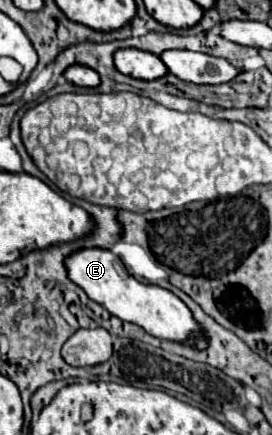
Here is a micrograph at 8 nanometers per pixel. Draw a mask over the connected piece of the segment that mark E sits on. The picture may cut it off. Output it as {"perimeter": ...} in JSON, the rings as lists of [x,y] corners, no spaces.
{"perimeter":[[[99,247],[77,249],[65,259],[65,269],[67,269],[67,277],[75,285],[79,285],[89,295],[89,299],[103,305],[111,315],[119,317],[121,321],[135,323],[159,339],[185,343],[187,335],[189,335],[189,337],[193,337],[193,343],[199,349],[207,347],[207,341],[205,341],[199,325],[195,325],[187,305],[179,297],[175,297],[171,291],[167,291],[159,285],[139,283],[135,277],[131,277],[125,271],[119,257],[115,253],[111,253],[109,249],[99,249]]]}

